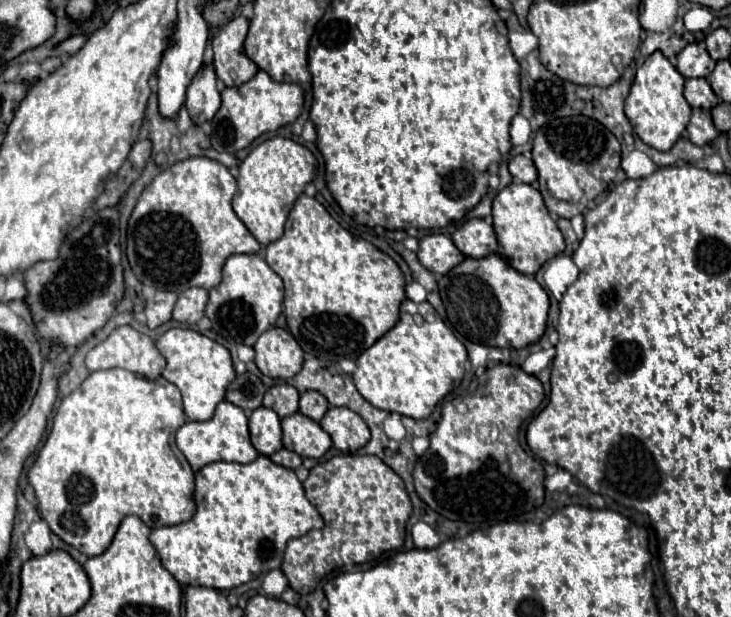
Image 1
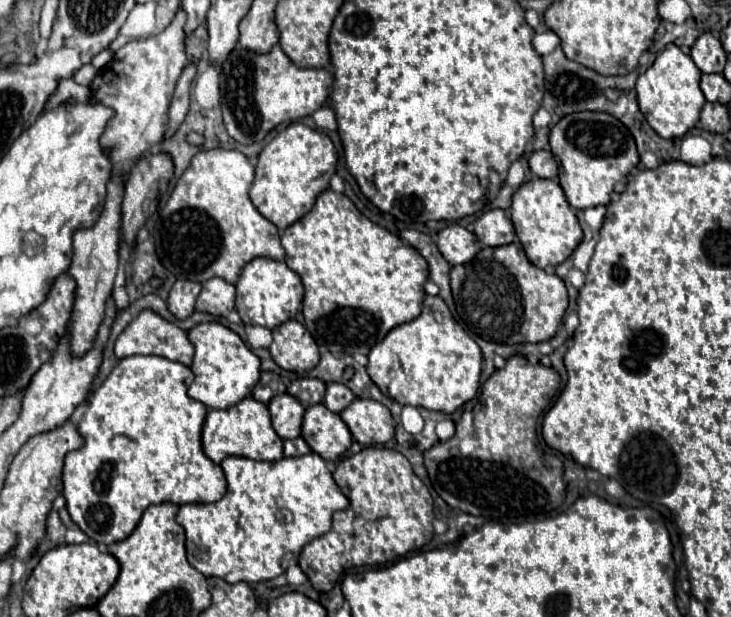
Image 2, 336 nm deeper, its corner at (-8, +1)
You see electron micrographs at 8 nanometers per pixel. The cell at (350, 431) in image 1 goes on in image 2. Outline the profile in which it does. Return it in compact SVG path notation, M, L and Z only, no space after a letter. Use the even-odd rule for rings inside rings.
M354 399L340 413L352 437L362 445L380 445L394 437L394 421L390 411L374 399Z

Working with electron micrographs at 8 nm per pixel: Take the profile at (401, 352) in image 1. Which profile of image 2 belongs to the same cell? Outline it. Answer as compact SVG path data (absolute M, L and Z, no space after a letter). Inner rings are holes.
M427 295L422 312L416 319L394 327L380 343L376 343L368 355L368 375L378 385L378 389L392 397L392 401L400 405L422 407L440 413L454 413L466 401L470 401L480 387L480 371L482 371L482 353L474 339L470 339L467 330L448 311L445 302L437 296Z

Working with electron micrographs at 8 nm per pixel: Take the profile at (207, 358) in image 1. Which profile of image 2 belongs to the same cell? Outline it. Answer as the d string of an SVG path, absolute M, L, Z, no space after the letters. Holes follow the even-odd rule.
M200 323L188 331L188 339L196 349L190 365L196 379L188 387L188 395L192 399L204 403L208 409L230 409L246 395L252 395L252 389L260 379L260 359L234 331L222 323Z

